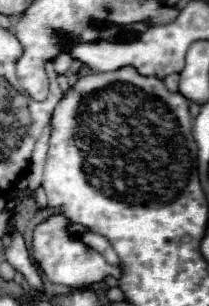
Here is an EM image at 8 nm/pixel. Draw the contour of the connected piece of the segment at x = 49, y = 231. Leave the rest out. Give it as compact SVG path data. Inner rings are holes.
M58 212L58 214L52 214L50 218L46 218L44 222L40 222L34 228L34 236L32 236L34 254L32 254L32 258L34 258L36 266L44 272L44 276L50 282L56 282L56 284L62 284L62 286L68 286L68 288L98 284L108 276L122 278L120 268L110 266L100 252L86 246L80 238L72 238L72 234L68 232L70 226L72 226L72 222L62 212Z

